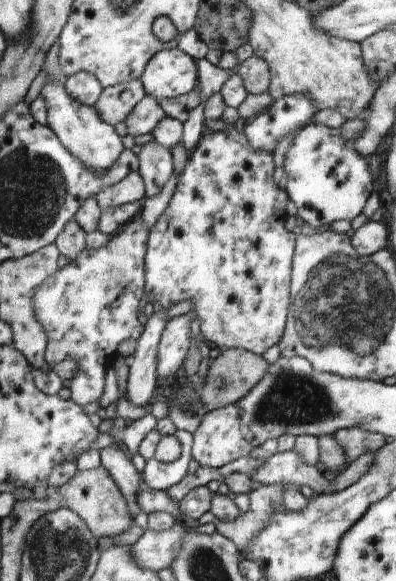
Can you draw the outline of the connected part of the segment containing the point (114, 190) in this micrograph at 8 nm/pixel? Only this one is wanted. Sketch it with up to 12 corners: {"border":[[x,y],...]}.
{"border":[[131,171],[122,181],[100,190],[101,209],[143,201],[142,175]]}

